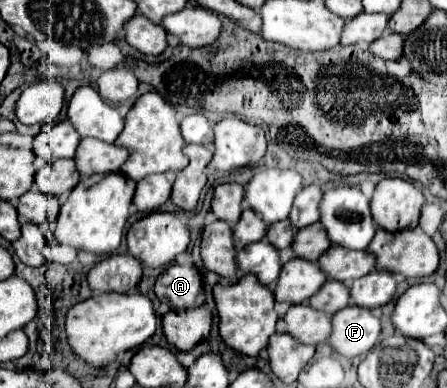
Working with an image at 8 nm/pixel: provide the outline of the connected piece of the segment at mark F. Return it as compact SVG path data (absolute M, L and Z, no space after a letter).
M351 305L333 315L333 333L329 345L343 357L365 355L375 347L381 335L381 319L369 309Z

